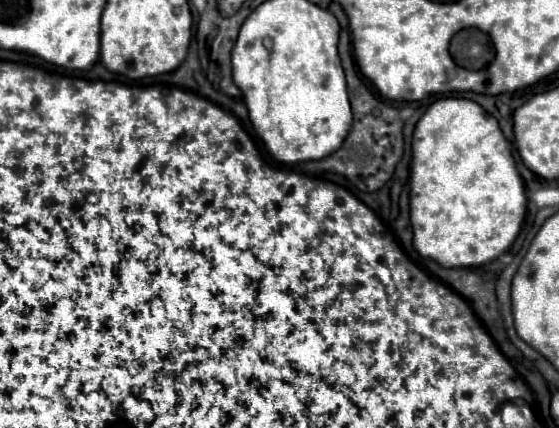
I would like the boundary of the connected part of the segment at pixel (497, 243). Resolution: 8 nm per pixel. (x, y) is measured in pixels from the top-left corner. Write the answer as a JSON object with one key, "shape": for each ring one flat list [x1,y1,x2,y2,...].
{"shape":[[443,97,417,121,411,147,415,249,443,267,483,265,505,253,521,230,527,198,497,119,471,99]]}

